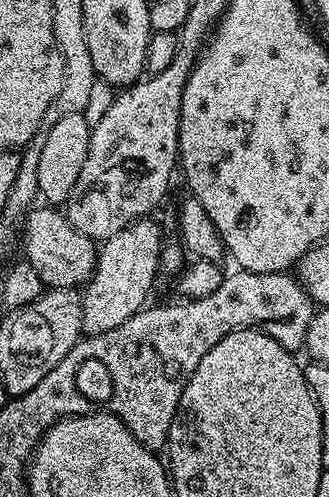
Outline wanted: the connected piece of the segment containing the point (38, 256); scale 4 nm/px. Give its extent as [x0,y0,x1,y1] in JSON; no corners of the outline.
[21,208,96,290]

